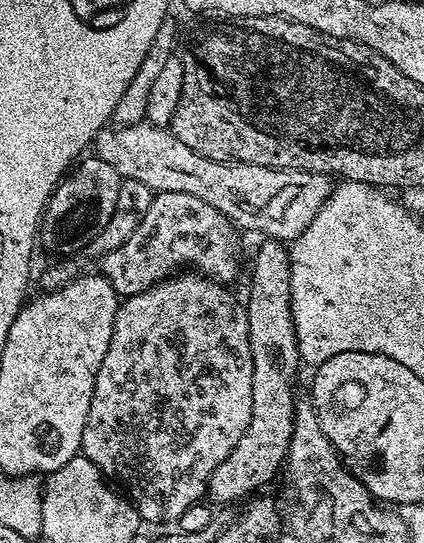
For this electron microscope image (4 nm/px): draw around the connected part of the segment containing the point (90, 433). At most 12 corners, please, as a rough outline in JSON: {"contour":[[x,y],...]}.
{"contour":[[120,300],[81,453],[175,523],[253,415],[247,310]]}

